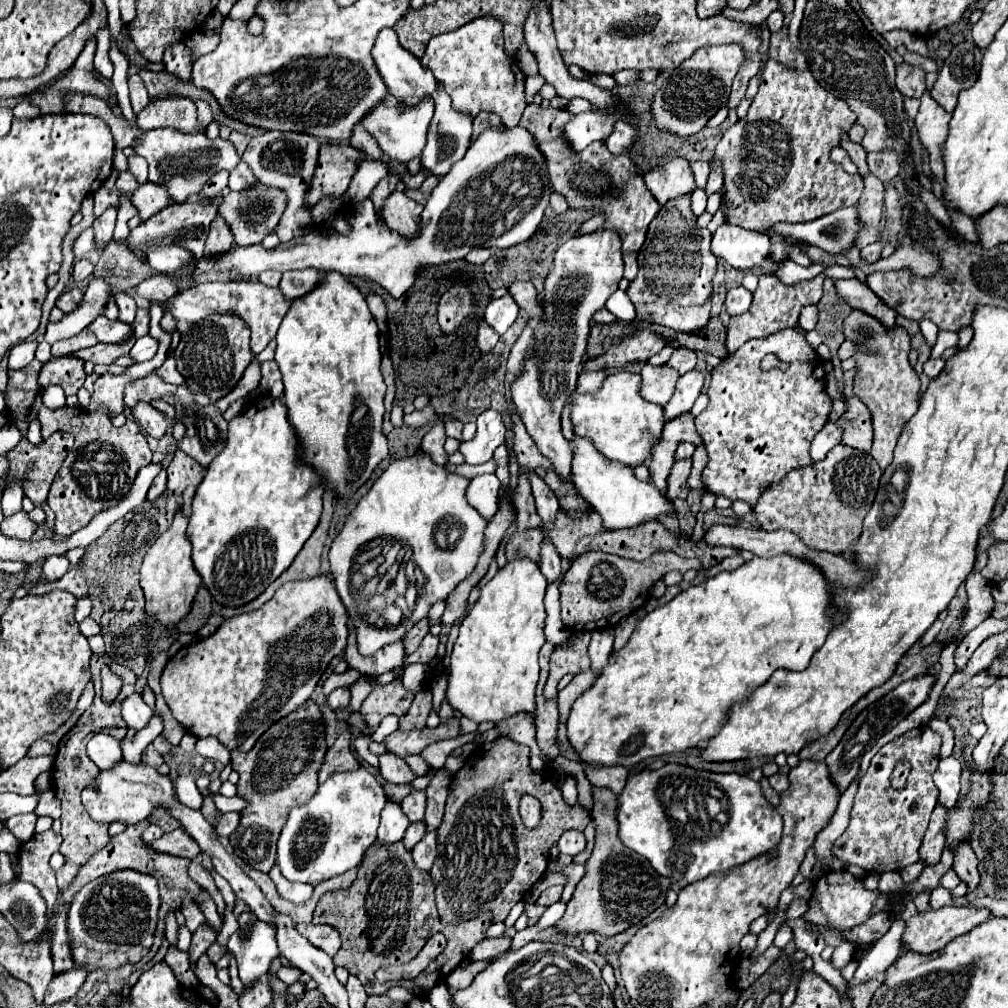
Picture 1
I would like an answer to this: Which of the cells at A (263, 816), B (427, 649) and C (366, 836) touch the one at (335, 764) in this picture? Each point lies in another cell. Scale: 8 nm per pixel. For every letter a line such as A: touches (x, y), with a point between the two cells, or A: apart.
A: touches (320, 765)
B: apart
C: touches (339, 770)

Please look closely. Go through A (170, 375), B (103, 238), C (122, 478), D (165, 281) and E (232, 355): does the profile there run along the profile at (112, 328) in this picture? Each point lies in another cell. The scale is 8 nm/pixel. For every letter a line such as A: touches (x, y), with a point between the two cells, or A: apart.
A: apart
B: apart
C: apart
D: apart
E: apart

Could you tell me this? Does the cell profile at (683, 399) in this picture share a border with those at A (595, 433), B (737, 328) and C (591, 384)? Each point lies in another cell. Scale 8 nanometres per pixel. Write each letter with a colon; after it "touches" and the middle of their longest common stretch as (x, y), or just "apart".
A: touches (663, 414)
B: apart
C: apart

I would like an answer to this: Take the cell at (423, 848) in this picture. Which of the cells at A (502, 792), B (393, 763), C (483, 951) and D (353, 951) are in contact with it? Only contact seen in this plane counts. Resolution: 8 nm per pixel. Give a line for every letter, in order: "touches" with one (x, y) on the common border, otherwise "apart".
A: touches (436, 851)
B: apart
C: apart
D: touches (415, 864)

